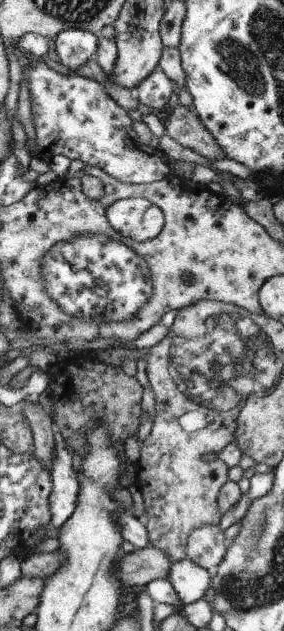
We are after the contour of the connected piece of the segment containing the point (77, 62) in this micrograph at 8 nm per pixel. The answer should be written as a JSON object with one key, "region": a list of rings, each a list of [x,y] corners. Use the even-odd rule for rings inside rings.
{"region":[[[66,29],[54,40],[54,50],[62,66],[74,71],[87,60],[96,59],[98,37],[84,29]]]}

